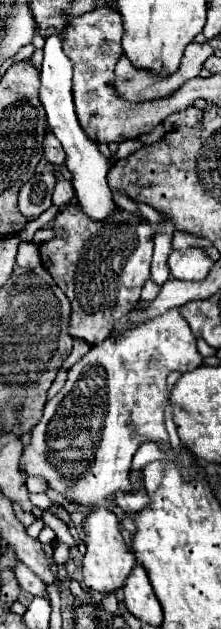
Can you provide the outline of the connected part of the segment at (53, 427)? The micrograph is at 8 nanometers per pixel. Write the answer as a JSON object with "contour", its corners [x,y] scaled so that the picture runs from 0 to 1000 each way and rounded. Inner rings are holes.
{"contour":[[[774,490],[701,506],[656,512],[511,525],[466,544],[412,550],[412,556],[303,591],[294,614],[258,623],[240,636],[204,642],[195,665],[140,684],[140,706],[104,715],[95,741],[113,744],[122,757],[186,757],[213,763],[213,773],[330,801],[403,808],[376,820],[376,843],[385,843],[385,887],[376,887],[376,928],[430,941],[511,941],[538,935],[566,919],[584,916],[593,903],[611,900],[611,884],[566,868],[538,827],[511,814],[529,804],[520,782],[584,782],[584,744],[602,722],[638,709],[647,700],[701,703],[765,703],[747,674],[738,674],[738,649],[756,642],[756,595],[783,588],[855,591],[919,579],[910,563],[882,550],[882,534],[855,528],[855,515],[837,515],[828,502],[801,490]],[[683,572],[729,572],[729,588],[665,588]]]}

